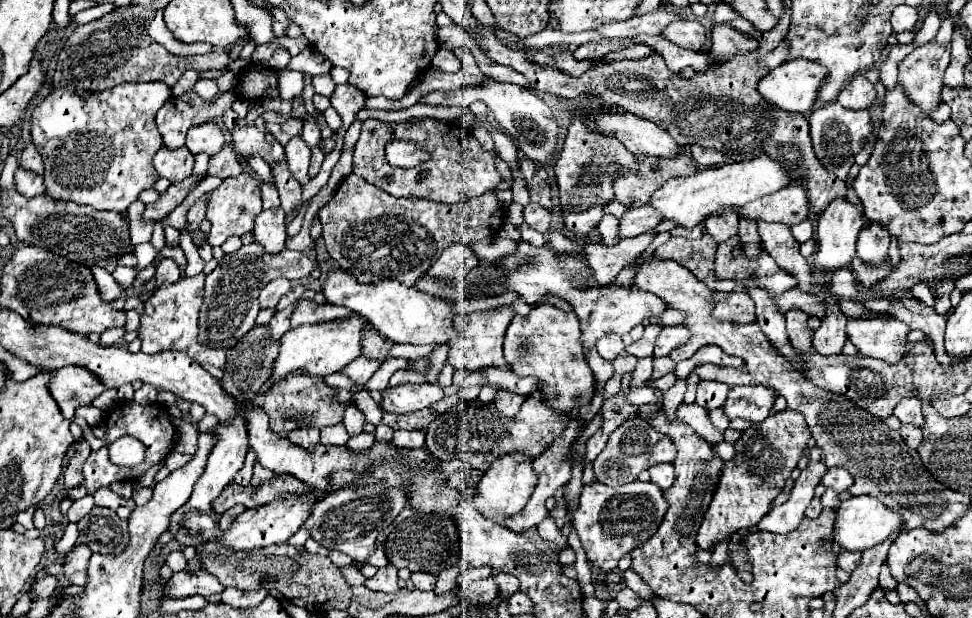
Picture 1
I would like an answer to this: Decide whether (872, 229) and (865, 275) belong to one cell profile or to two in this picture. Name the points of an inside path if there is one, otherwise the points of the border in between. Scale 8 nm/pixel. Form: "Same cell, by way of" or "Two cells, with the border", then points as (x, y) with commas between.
Two cells, with the border (856, 256), (858, 256), (864, 263), (871, 265), (873, 268), (880, 268), (882, 265), (885, 265), (886, 257), (888, 256)

